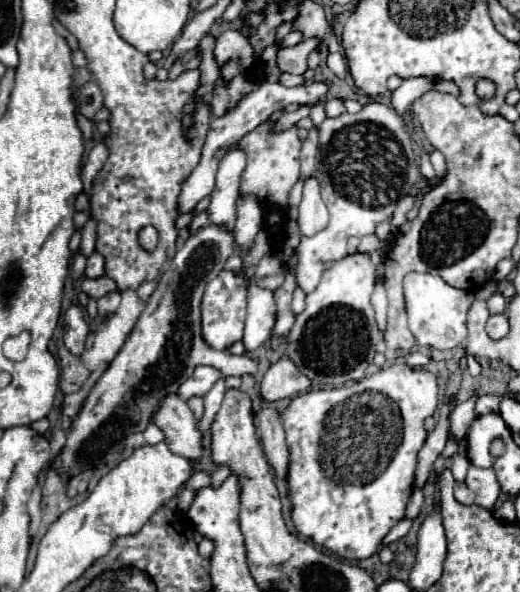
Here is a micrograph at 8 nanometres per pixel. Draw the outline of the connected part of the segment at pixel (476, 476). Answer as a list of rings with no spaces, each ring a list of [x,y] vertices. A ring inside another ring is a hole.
[[[470,466],[468,476],[466,476],[466,486],[476,494],[476,504],[486,508],[486,510],[494,510],[494,504],[500,496],[500,486],[496,480],[496,474],[492,468],[476,468]]]

